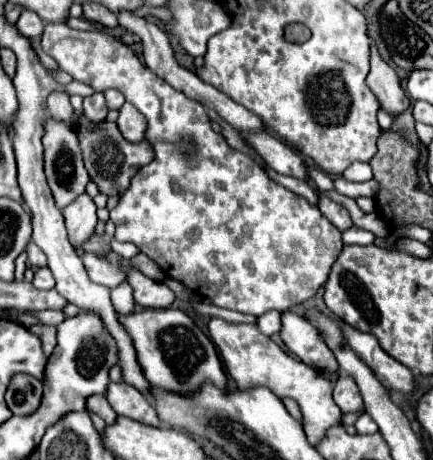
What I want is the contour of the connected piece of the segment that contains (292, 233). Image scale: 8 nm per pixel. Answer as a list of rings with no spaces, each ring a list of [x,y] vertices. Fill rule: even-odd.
[[[59,22],[59,24],[47,24],[47,26],[45,26],[45,32],[43,32],[43,36],[41,36],[41,46],[43,46],[43,50],[45,50],[51,58],[55,58],[55,62],[59,64],[59,68],[63,68],[65,72],[69,72],[69,74],[73,76],[73,80],[79,80],[79,82],[83,82],[83,84],[89,84],[95,92],[105,92],[105,90],[109,90],[109,88],[119,90],[119,92],[125,96],[125,100],[127,100],[129,104],[133,104],[133,106],[145,116],[145,120],[147,120],[145,140],[151,144],[151,148],[153,148],[153,152],[155,152],[155,158],[153,158],[147,166],[141,166],[141,168],[137,170],[137,174],[135,174],[133,180],[131,180],[131,186],[125,190],[125,194],[121,194],[117,206],[111,210],[111,220],[113,220],[115,226],[117,226],[115,238],[117,238],[119,242],[133,242],[143,254],[147,254],[153,262],[157,262],[157,266],[159,266],[169,278],[179,280],[181,284],[189,286],[197,296],[211,300],[211,304],[215,304],[215,306],[219,306],[219,308],[229,308],[229,310],[237,310],[237,312],[243,312],[243,314],[261,316],[261,314],[265,314],[265,312],[269,312],[269,310],[279,310],[279,312],[289,310],[289,308],[293,308],[293,306],[297,306],[297,304],[301,304],[301,302],[305,302],[305,300],[309,300],[309,298],[315,296],[315,292],[317,292],[317,290],[325,284],[325,280],[329,278],[331,266],[335,264],[335,260],[339,258],[339,254],[341,254],[341,250],[343,250],[343,246],[345,246],[343,240],[341,240],[341,232],[339,232],[333,224],[327,222],[327,218],[319,212],[317,206],[309,204],[305,198],[301,198],[301,196],[297,196],[295,192],[291,192],[291,190],[279,186],[277,182],[273,182],[273,180],[265,174],[265,170],[263,170],[249,154],[239,152],[239,150],[233,150],[221,134],[213,132],[211,120],[209,120],[209,116],[207,116],[205,106],[201,106],[201,104],[195,102],[193,98],[189,98],[189,96],[185,96],[185,94],[173,90],[167,82],[163,82],[161,78],[157,78],[157,74],[153,74],[143,62],[139,62],[139,58],[135,56],[135,52],[133,52],[127,44],[123,44],[121,40],[109,36],[109,34],[103,32],[103,30],[81,32],[81,30],[71,30],[67,24]]]

